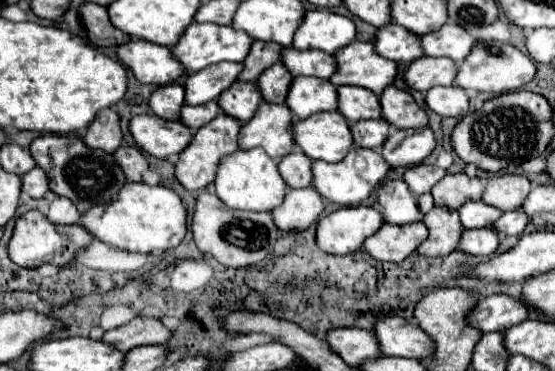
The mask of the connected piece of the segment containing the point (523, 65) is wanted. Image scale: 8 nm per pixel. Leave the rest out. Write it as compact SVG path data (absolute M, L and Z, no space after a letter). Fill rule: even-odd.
M476 39L470 55L458 67L454 85L462 89L476 89L476 91L488 91L488 93L508 93L528 83L534 77L534 73L536 73L534 61L528 55L520 53L516 47L494 39Z

